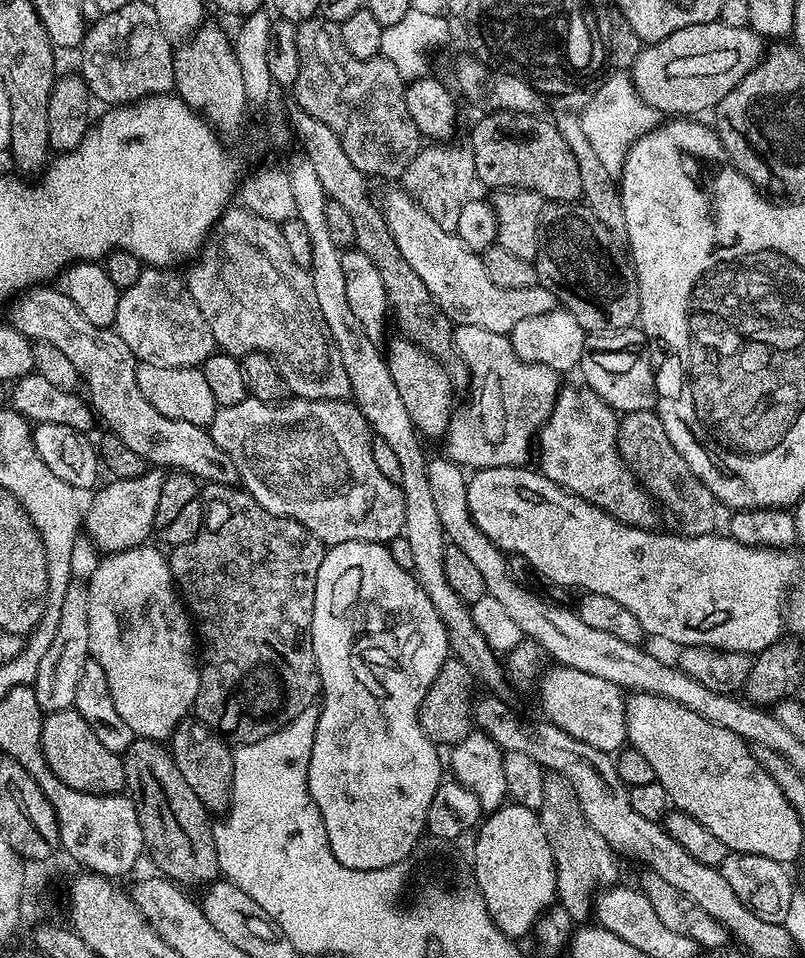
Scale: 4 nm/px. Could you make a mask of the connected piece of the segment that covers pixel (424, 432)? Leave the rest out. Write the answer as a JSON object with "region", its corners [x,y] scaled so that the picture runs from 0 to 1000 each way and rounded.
{"region":[[[496,353],[483,354],[480,359],[480,375],[484,395],[489,395],[489,404],[504,423],[504,432],[509,432],[512,444],[517,446],[523,456],[550,456],[557,450],[557,442],[564,429],[561,423],[563,394],[558,385],[548,377],[533,370],[527,363],[520,363],[513,355]]]}

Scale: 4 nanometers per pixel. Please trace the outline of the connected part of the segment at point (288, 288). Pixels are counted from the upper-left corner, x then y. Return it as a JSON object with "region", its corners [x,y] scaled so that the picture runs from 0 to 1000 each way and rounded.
{"region":[[[284,215],[273,224],[272,232],[263,238],[258,249],[253,252],[253,258],[248,260],[246,266],[237,272],[236,279],[239,281],[235,282],[234,288],[231,287],[234,302],[241,311],[241,315],[246,315],[246,324],[251,324],[256,336],[261,336],[261,344],[266,349],[272,366],[282,367],[283,371],[294,374],[302,374],[311,367],[332,367],[343,379],[343,384],[354,399],[357,408],[368,415],[396,418],[406,414],[409,411],[422,411],[426,410],[422,408],[429,408],[427,384],[422,381],[422,371],[417,364],[417,359],[412,355],[412,350],[407,348],[407,341],[402,338],[400,328],[395,324],[395,311],[390,311],[390,294],[388,293],[386,283],[370,278],[370,273],[365,273],[365,269],[360,269],[360,260],[355,257],[355,248],[349,235],[335,232],[330,228],[320,228],[320,223],[316,223],[302,215]]]}

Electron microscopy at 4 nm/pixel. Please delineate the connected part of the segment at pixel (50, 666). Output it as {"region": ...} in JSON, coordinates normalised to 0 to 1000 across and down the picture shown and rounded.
{"region":[[[91,608],[84,611],[82,624],[77,624],[77,645],[72,645],[72,662],[67,662],[67,670],[62,670],[62,678],[52,683],[52,691],[47,691],[47,704],[42,711],[45,728],[50,742],[58,745],[82,741],[92,736],[92,724],[97,724],[97,712],[102,709],[102,695],[112,688],[112,624],[108,609]]]}

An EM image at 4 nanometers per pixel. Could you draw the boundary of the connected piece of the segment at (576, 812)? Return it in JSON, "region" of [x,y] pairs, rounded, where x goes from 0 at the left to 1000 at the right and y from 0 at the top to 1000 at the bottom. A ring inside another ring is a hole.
{"region":[[[682,805],[673,820],[673,841],[668,844],[673,858],[673,866],[678,870],[678,879],[686,888],[691,901],[691,939],[708,954],[712,962],[725,962],[737,955],[738,936],[743,929],[764,924],[770,914],[770,906],[765,903],[768,891],[728,858],[718,832],[708,816],[691,806]]]}

